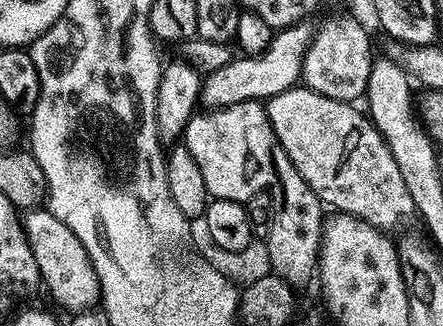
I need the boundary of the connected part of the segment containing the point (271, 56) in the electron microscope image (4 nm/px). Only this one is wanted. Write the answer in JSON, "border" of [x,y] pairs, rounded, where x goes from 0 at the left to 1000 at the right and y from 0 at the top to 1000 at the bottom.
{"border":[[[702,67],[664,74],[657,86],[623,95],[614,107],[612,138],[596,160],[549,178],[558,184],[524,181],[499,215],[474,224],[456,248],[456,316],[485,337],[524,331],[526,322],[551,319],[569,301],[600,313],[612,298],[668,267],[684,230],[684,181],[693,172],[713,98],[716,86]]]}

